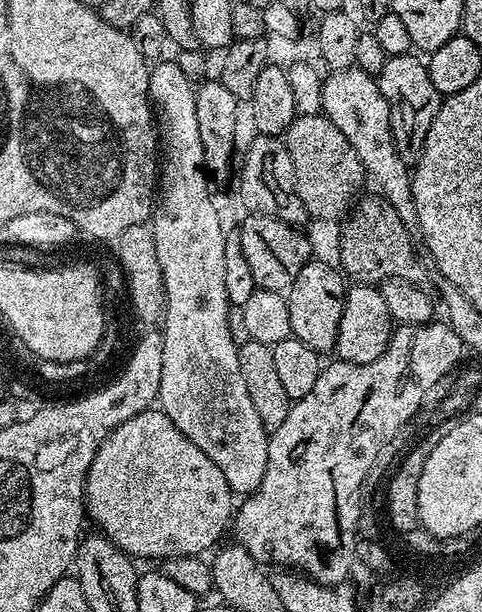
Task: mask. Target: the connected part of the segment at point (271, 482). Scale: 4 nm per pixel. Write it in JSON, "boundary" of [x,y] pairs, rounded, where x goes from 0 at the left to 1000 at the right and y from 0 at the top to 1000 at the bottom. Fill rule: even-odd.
{"boundary":[[[894,523],[888,526],[828,531],[811,544],[809,559],[801,564],[797,577],[780,582],[780,588],[772,588],[763,595],[730,595],[728,592],[693,588],[687,598],[685,593],[670,596],[664,614],[656,621],[656,629],[647,634],[647,641],[639,641],[639,647],[616,652],[604,662],[598,680],[589,685],[589,693],[581,693],[581,699],[573,699],[560,709],[556,765],[548,765],[548,784],[539,784],[539,797],[535,801],[529,801],[523,807],[508,809],[500,815],[498,825],[492,828],[490,838],[481,846],[481,873],[485,866],[488,876],[494,877],[488,879],[492,891],[504,892],[537,922],[562,918],[564,923],[577,925],[568,928],[608,928],[612,933],[631,935],[633,943],[641,944],[645,951],[660,953],[664,958],[693,961],[703,954],[716,953],[724,946],[718,943],[724,941],[726,930],[737,930],[739,925],[734,899],[747,884],[743,851],[751,846],[751,792],[757,791],[759,779],[766,778],[768,766],[774,765],[776,753],[784,748],[784,740],[801,727],[807,730],[815,724],[822,711],[849,691],[842,688],[873,667],[876,655],[884,650],[884,642],[917,616],[923,619],[952,596],[948,592],[956,588],[959,578],[963,580],[963,567],[954,549],[946,549],[942,538],[923,525]]]}

